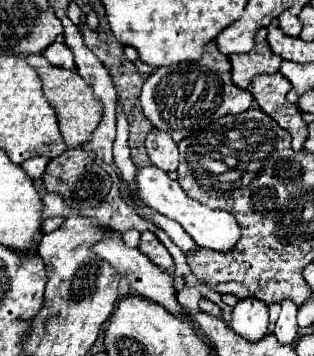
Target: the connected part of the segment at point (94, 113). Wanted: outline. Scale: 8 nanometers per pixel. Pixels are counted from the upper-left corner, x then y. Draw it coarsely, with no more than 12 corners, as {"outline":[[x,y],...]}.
{"outline":[[27,54],[69,148],[87,142],[101,104],[75,70]]}

